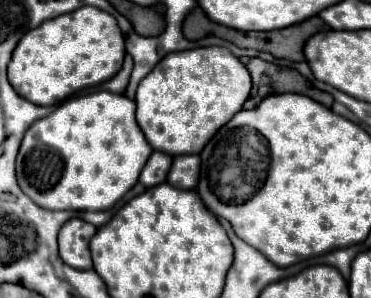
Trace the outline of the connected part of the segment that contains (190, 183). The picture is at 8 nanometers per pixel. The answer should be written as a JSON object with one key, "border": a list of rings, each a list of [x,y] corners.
{"border":[[[179,155],[173,159],[167,183],[171,183],[177,189],[195,189],[199,179],[199,167],[201,167],[199,155]]]}

